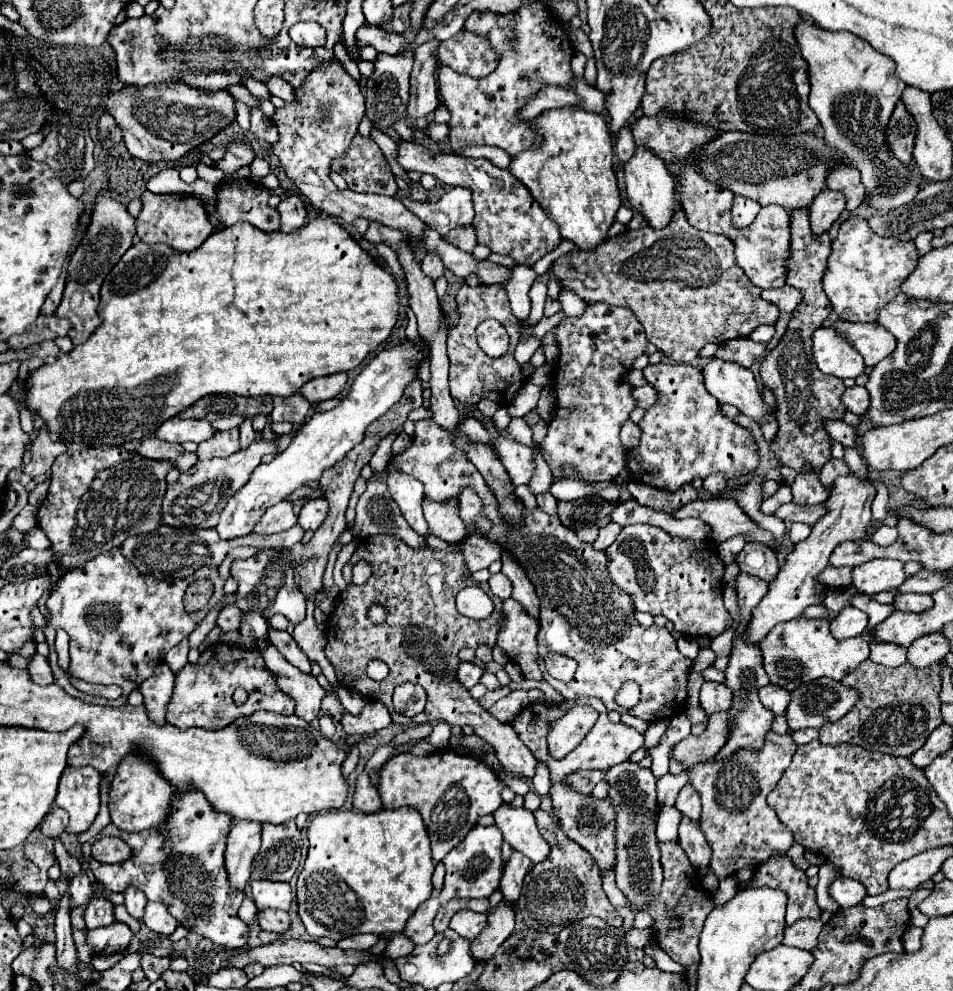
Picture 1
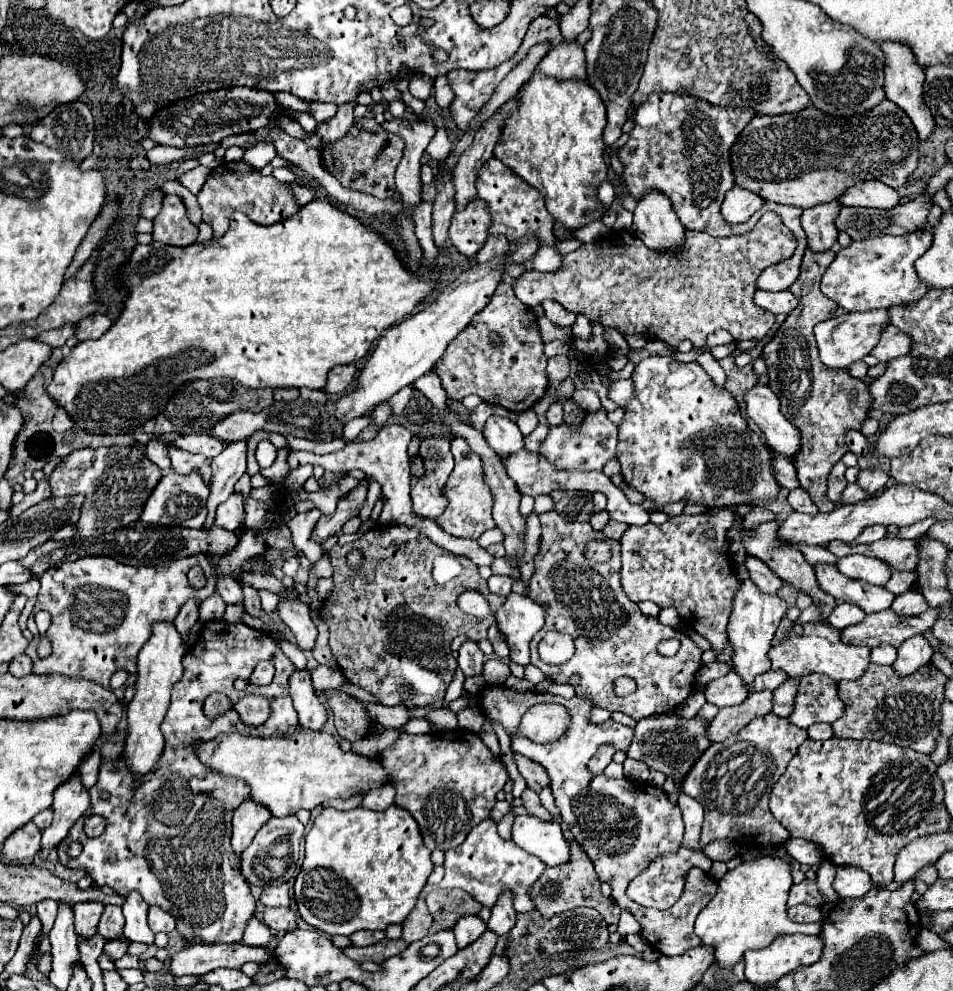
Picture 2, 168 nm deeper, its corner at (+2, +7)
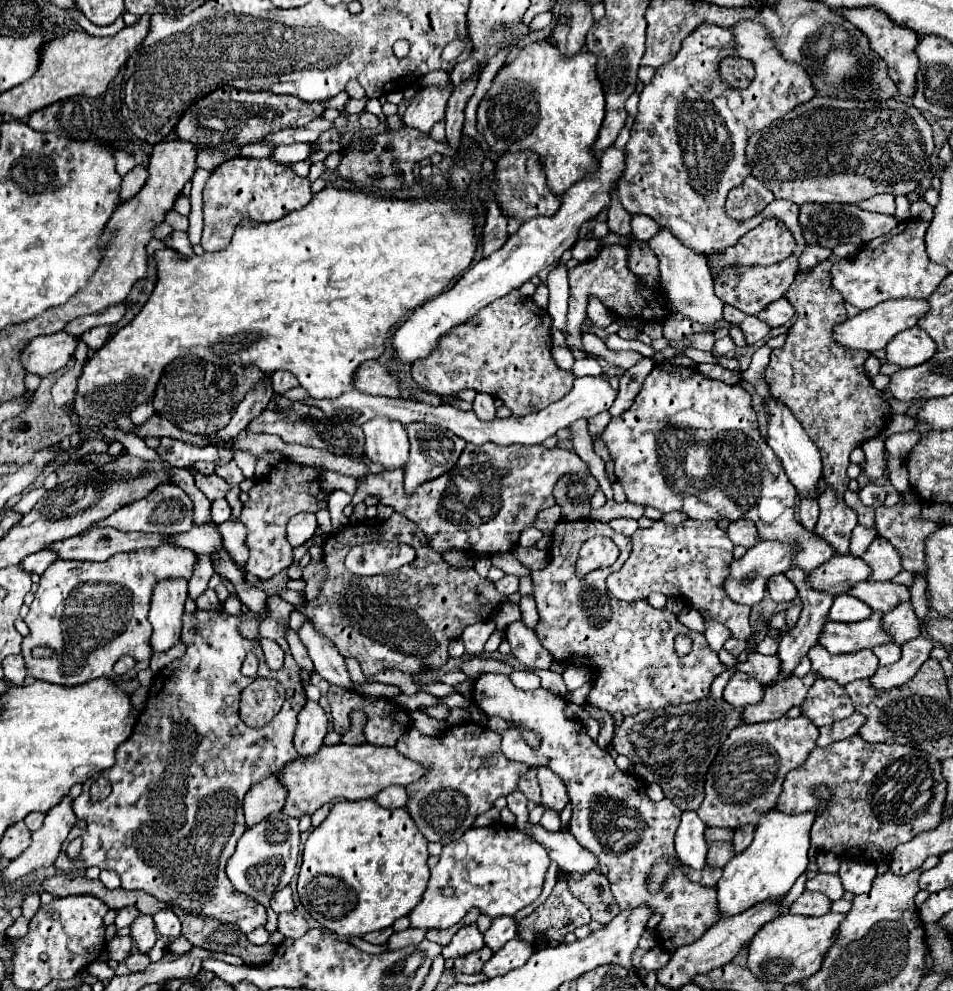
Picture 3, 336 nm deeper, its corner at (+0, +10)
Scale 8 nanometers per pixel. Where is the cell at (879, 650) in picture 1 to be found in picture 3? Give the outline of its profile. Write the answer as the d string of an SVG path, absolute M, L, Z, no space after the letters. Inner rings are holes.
M895 643L877 645L877 647L873 649L873 653L877 655L877 659L879 659L881 665L891 665L891 663L899 661L899 657L901 657L901 647L895 645Z

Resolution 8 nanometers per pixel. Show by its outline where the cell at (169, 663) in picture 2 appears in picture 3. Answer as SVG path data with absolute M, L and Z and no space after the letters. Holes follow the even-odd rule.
M169 579L159 581L153 591L149 623L153 625L151 647L153 653L163 653L181 641L183 607L187 599L187 581Z

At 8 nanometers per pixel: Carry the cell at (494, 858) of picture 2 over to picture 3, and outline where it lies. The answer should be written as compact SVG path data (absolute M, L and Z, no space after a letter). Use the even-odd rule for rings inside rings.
M493 823L487 827L473 827L465 831L459 841L443 847L437 867L431 869L431 879L421 903L409 913L411 927L447 929L459 923L471 907L481 909L481 913L489 917L515 915L539 899L549 865L551 861L545 849L511 825ZM441 887L453 887L455 895L441 897Z

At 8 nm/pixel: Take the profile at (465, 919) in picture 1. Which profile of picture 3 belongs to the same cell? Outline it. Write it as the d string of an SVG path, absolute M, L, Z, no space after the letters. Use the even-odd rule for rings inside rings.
M467 925L467 927L463 927L463 929L459 929L455 933L455 937L443 949L441 955L445 959L457 959L457 957L463 957L463 955L467 955L471 951L481 949L483 945L485 945L485 941L483 941L483 935L477 929L477 925Z

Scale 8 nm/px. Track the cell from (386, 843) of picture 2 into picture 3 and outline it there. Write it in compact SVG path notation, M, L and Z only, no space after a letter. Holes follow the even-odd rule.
M375 799L339 801L305 841L299 899L325 929L347 939L363 937L413 911L429 881L427 859L427 841L407 809L383 809Z

